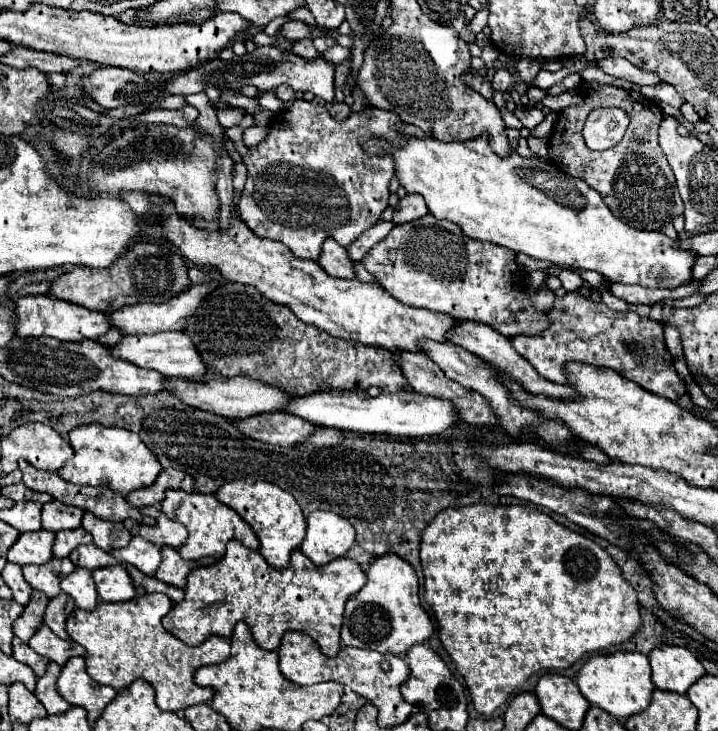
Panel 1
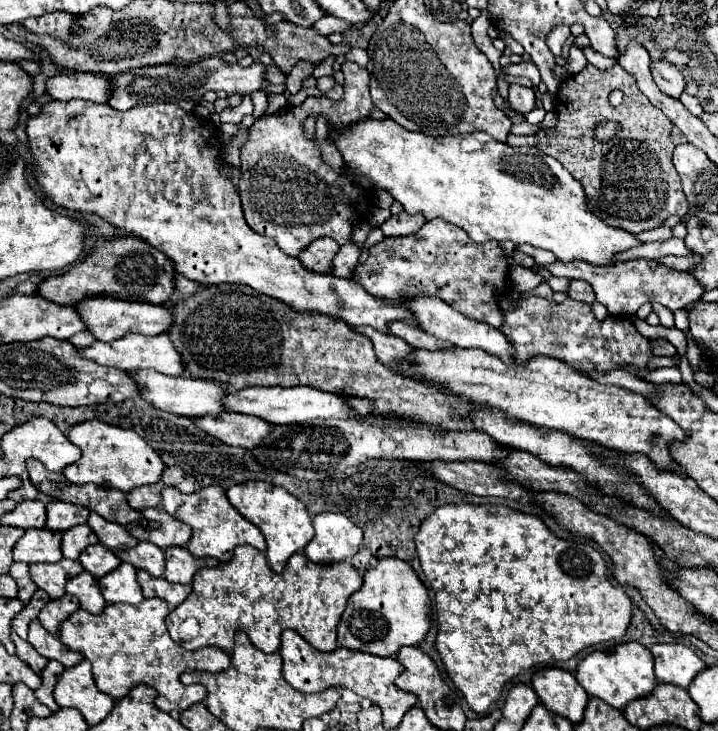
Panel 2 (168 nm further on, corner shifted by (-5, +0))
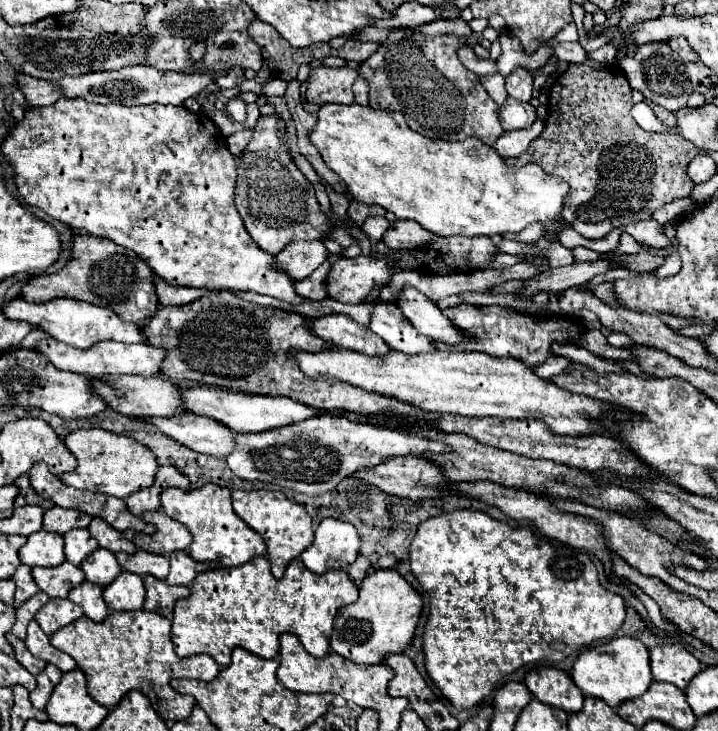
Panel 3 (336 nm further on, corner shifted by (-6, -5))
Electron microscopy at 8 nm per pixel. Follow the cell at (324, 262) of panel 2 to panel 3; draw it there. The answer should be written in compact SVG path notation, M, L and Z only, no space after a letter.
M296 241L288 243L288 247L280 251L280 255L274 255L272 267L286 273L294 281L300 281L306 279L316 267L320 267L320 263L324 263L326 257L328 251L322 241L312 241L312 243Z

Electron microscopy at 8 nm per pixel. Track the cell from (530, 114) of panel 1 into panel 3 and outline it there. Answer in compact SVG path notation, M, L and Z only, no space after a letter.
M518 67L510 75L506 75L506 91L510 97L528 103L532 97L532 81L534 77L530 75L530 71L524 67Z

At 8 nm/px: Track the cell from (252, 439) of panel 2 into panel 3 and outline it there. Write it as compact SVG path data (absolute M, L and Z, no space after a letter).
M180 413L174 417L152 417L146 421L152 423L160 433L196 453L206 453L222 459L234 449L236 433L210 417Z

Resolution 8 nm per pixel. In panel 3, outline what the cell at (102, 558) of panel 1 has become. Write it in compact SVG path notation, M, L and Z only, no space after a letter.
M102 547L96 549L92 555L88 555L82 561L80 567L86 573L86 581L96 583L100 587L110 585L116 579L116 575L122 571L122 567L118 565L114 553L112 551L106 551Z

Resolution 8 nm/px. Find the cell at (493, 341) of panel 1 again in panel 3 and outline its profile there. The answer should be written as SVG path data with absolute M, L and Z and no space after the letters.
M406 285L396 297L394 303L400 307L402 315L416 327L420 335L426 335L434 341L444 341L444 343L460 343L464 341L464 333L456 329L444 315L442 311L418 289Z

